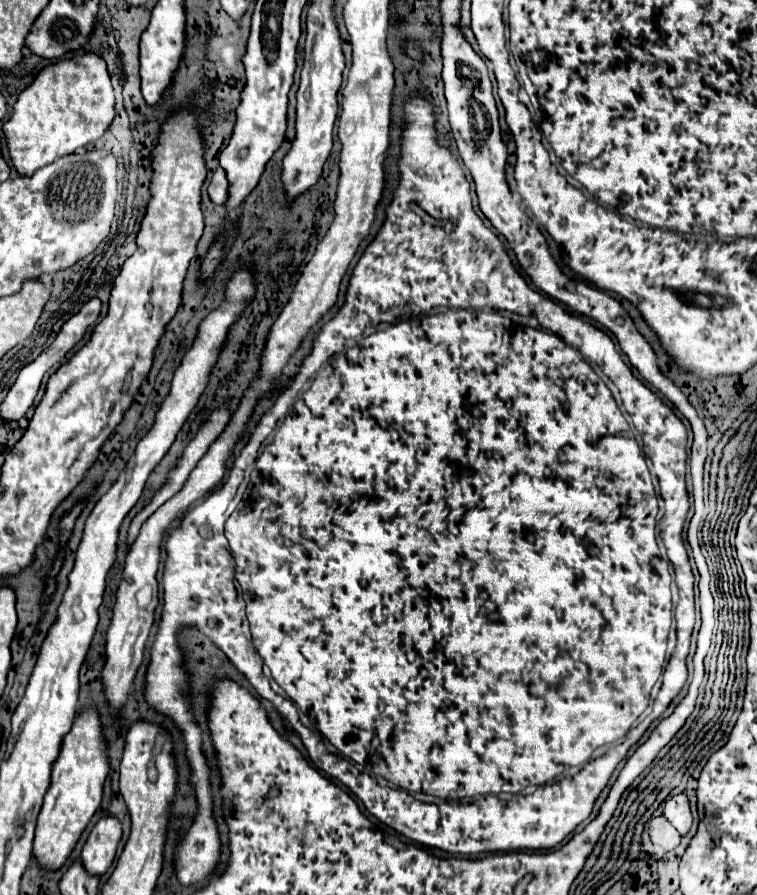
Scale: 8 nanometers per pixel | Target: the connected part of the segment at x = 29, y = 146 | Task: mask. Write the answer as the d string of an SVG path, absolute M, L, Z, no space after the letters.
M85 54L43 68L33 84L19 94L11 118L3 124L15 170L21 176L31 176L41 166L97 142L113 120L113 104L113 86L101 56Z

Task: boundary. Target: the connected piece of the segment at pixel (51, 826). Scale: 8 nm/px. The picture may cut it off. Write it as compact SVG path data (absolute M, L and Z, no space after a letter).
M89 708L75 718L71 732L65 736L61 756L53 764L51 788L45 794L45 802L37 818L33 856L41 870L55 872L67 862L81 832L85 830L91 816L101 804L101 792L107 772L109 772L109 758L99 726L99 716L95 714L95 710Z

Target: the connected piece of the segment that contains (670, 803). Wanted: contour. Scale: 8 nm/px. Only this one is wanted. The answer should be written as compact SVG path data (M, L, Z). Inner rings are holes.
M677 794L677 796L667 798L667 802L663 806L663 816L679 830L681 836L685 836L691 830L693 814L691 814L689 800L685 794Z

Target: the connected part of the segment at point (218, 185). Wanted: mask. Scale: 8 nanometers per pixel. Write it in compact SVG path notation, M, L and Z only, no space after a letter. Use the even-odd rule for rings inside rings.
M219 168L215 170L213 178L211 178L211 184L209 184L209 198L213 204L225 204L227 200L227 190L229 190L229 182L225 178L225 172Z

